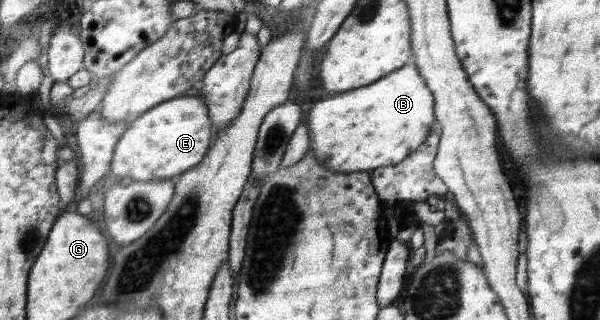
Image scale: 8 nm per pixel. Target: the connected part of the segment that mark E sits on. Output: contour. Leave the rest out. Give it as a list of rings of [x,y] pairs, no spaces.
[[[181,95],[155,106],[137,117],[128,130],[117,142],[116,153],[113,154],[112,177],[129,177],[133,181],[161,181],[162,179],[174,180],[181,174],[200,165],[207,156],[212,144],[212,119],[209,118],[208,107],[197,96]]]

